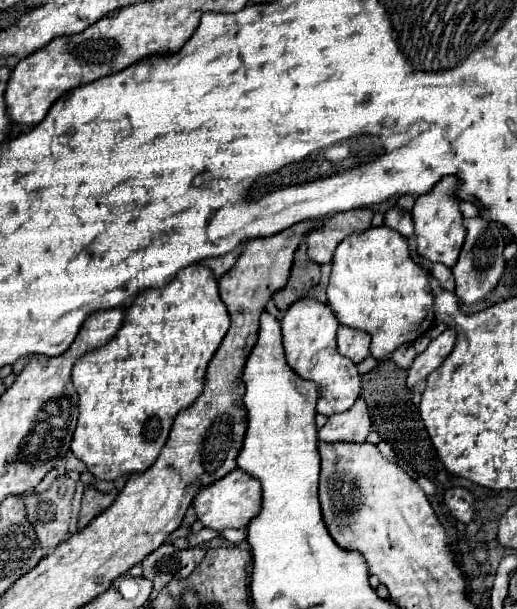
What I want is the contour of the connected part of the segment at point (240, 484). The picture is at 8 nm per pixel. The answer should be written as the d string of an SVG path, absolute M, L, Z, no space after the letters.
M240 468L232 470L222 480L202 488L196 494L194 504L192 504L192 508L198 514L198 520L202 520L202 524L206 528L212 528L216 532L226 530L226 528L246 528L248 522L252 522L252 518L256 518L256 514L260 512L260 506L262 506L262 486L260 486L260 482Z

